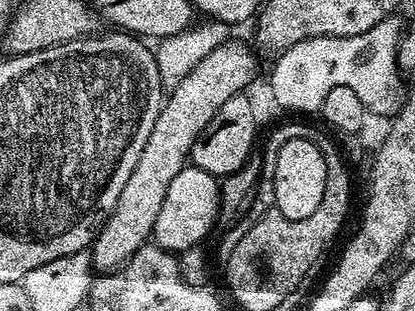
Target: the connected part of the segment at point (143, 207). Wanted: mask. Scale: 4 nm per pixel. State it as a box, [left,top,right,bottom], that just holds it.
[91,41,257,272]

